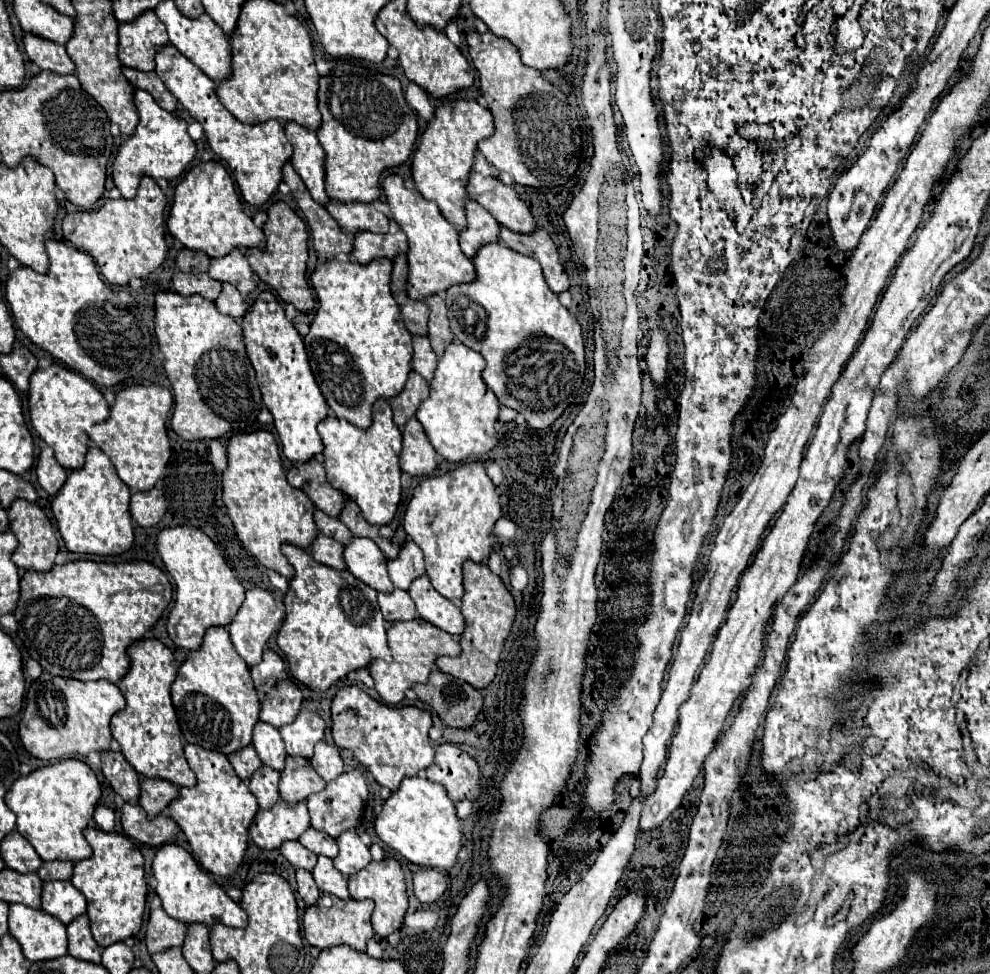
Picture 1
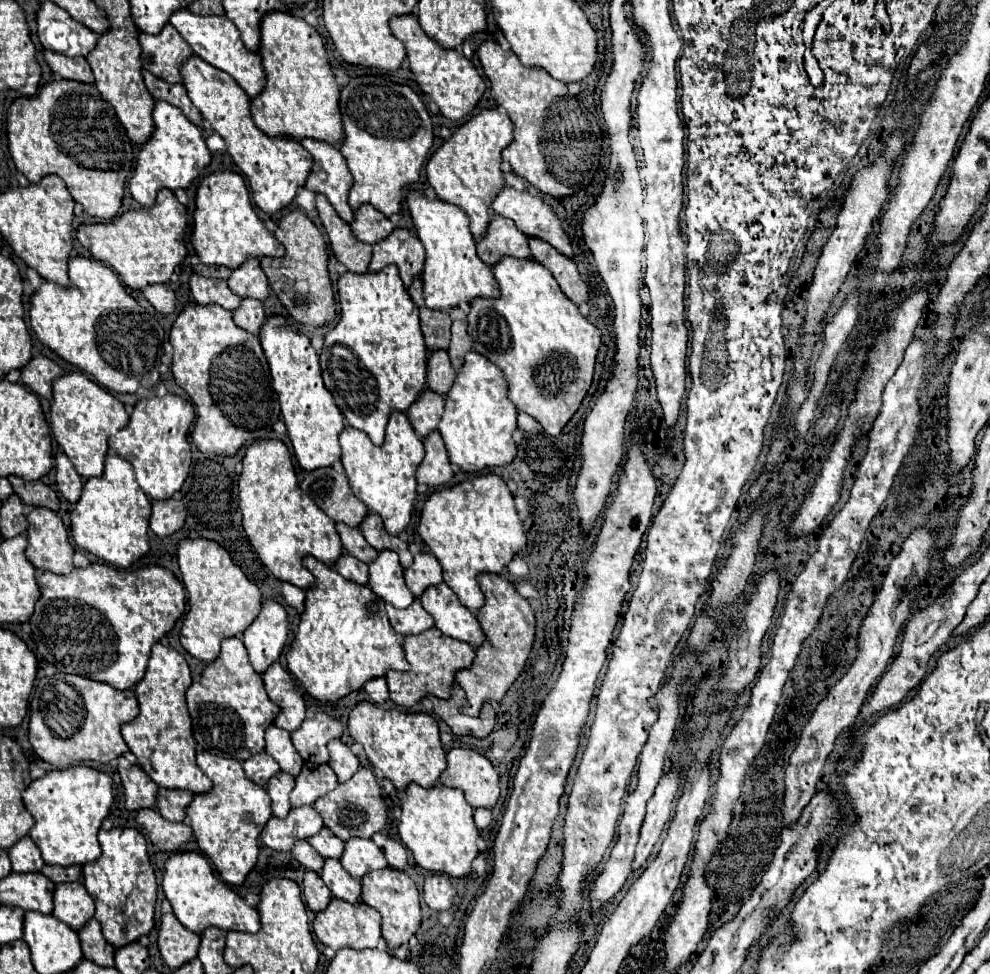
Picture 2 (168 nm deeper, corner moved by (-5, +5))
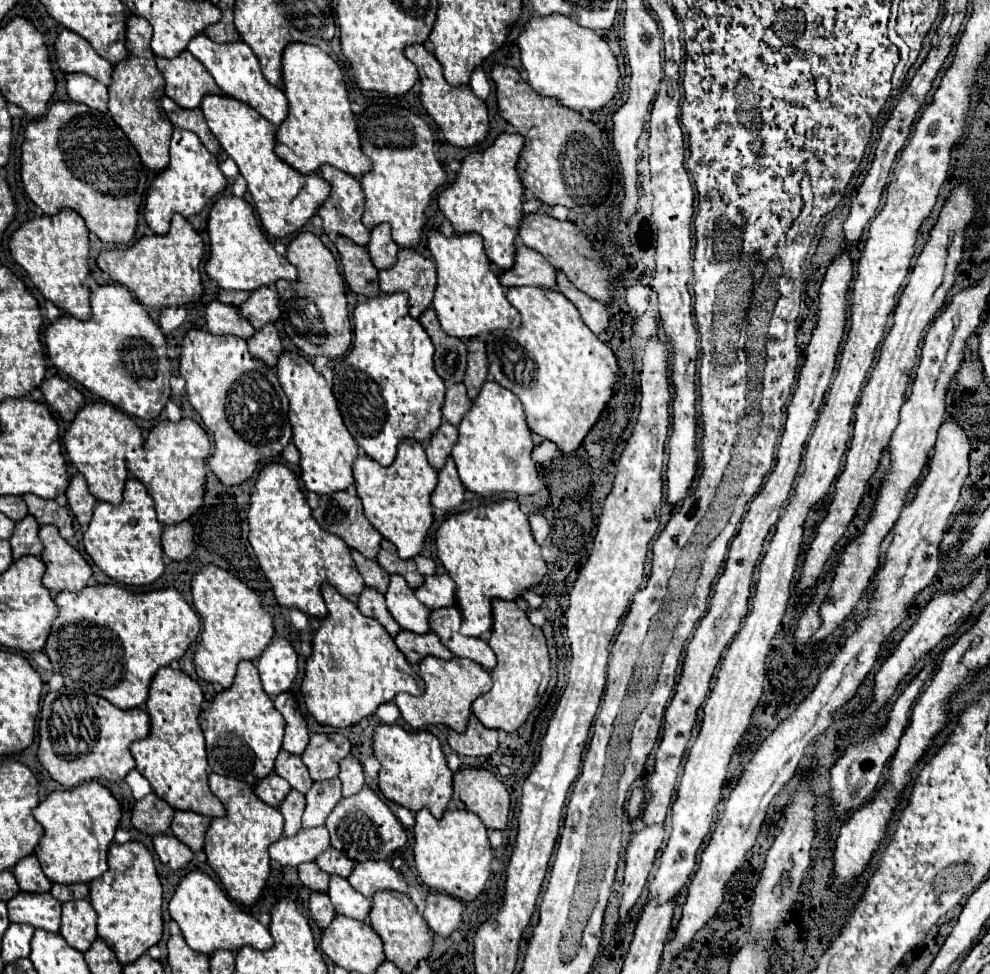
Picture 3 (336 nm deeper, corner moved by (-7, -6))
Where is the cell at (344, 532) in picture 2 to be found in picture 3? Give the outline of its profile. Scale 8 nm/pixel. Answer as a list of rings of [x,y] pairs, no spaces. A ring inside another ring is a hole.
[[[353,551],[353,559],[355,559],[355,563],[357,563],[359,573],[361,573],[363,579],[365,579],[365,585],[377,589],[379,593],[387,593],[389,575],[379,567],[379,563],[377,563],[377,561],[371,561],[371,559],[367,559],[367,557],[363,557],[363,555],[357,553],[357,551]]]

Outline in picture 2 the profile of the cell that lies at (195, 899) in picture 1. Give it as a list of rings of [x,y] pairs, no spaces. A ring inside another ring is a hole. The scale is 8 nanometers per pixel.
[[[175,852],[165,862],[163,874],[163,892],[165,898],[173,906],[173,914],[177,920],[189,928],[191,932],[203,932],[207,926],[217,926],[221,930],[241,930],[241,932],[257,932],[259,914],[253,906],[245,904],[245,900],[223,880],[219,880],[207,858],[199,852]]]

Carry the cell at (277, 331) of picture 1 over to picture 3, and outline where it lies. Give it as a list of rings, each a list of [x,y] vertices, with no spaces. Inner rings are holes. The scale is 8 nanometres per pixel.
[[[289,353],[279,357],[277,375],[289,397],[289,421],[293,427],[293,443],[301,453],[305,487],[317,495],[347,491],[355,483],[353,461],[359,457],[359,449],[341,419],[331,387],[305,357],[291,357]]]

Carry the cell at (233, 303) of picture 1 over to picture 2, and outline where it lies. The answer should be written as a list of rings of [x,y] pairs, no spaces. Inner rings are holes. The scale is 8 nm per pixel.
[[[241,298],[241,304],[237,306],[237,310],[233,310],[233,320],[239,328],[257,334],[261,324],[265,322],[263,304],[253,298]]]

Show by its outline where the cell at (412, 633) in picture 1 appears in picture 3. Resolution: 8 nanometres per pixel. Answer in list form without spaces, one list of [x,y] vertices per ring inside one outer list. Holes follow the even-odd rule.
[[[425,657],[419,663],[419,675],[425,681],[425,693],[419,697],[399,693],[395,703],[403,715],[403,719],[413,729],[423,729],[427,725],[445,725],[457,733],[467,731],[467,723],[471,717],[471,703],[475,697],[485,695],[491,689],[491,675],[471,659],[453,657],[451,661],[443,661],[437,657]]]

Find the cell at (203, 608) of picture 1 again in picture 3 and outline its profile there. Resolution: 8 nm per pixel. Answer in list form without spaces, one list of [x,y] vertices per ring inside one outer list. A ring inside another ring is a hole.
[[[207,565],[193,575],[193,603],[203,621],[201,641],[195,651],[195,669],[199,679],[231,687],[239,661],[257,659],[275,635],[273,619],[261,609],[261,599],[235,575],[215,565]]]

